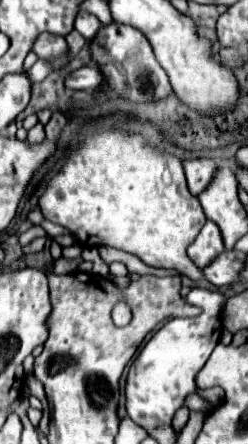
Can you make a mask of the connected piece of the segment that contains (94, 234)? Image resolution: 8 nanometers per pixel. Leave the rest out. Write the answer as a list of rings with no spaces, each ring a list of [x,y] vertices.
[[[92,130],[86,136],[86,142],[72,152],[62,172],[48,184],[46,192],[40,198],[40,210],[50,222],[62,224],[64,228],[72,230],[72,234],[84,248],[110,246],[138,256],[148,266],[176,268],[194,282],[204,280],[202,270],[196,268],[186,254],[186,248],[194,242],[202,224],[206,222],[202,206],[186,186],[182,162],[176,156],[160,154],[158,150],[146,146],[138,134],[126,134],[120,130]]]

